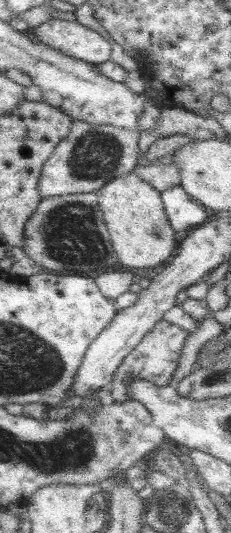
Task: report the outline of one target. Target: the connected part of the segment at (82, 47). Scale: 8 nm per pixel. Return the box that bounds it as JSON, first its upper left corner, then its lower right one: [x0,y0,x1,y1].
[33,19,110,64]

